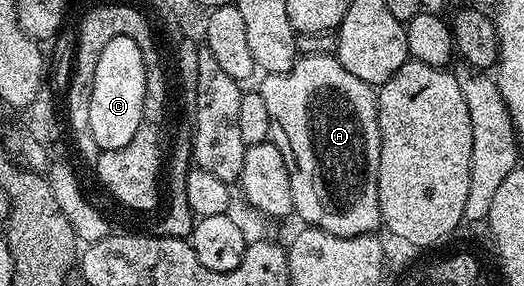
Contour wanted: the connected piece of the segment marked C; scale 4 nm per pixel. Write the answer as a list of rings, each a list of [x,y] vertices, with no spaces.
[[[117,36],[117,40],[109,40],[109,45],[101,51],[90,105],[90,127],[100,151],[125,148],[143,123],[143,101],[149,85],[147,68],[148,63],[141,56],[139,44],[129,40],[129,36]]]

